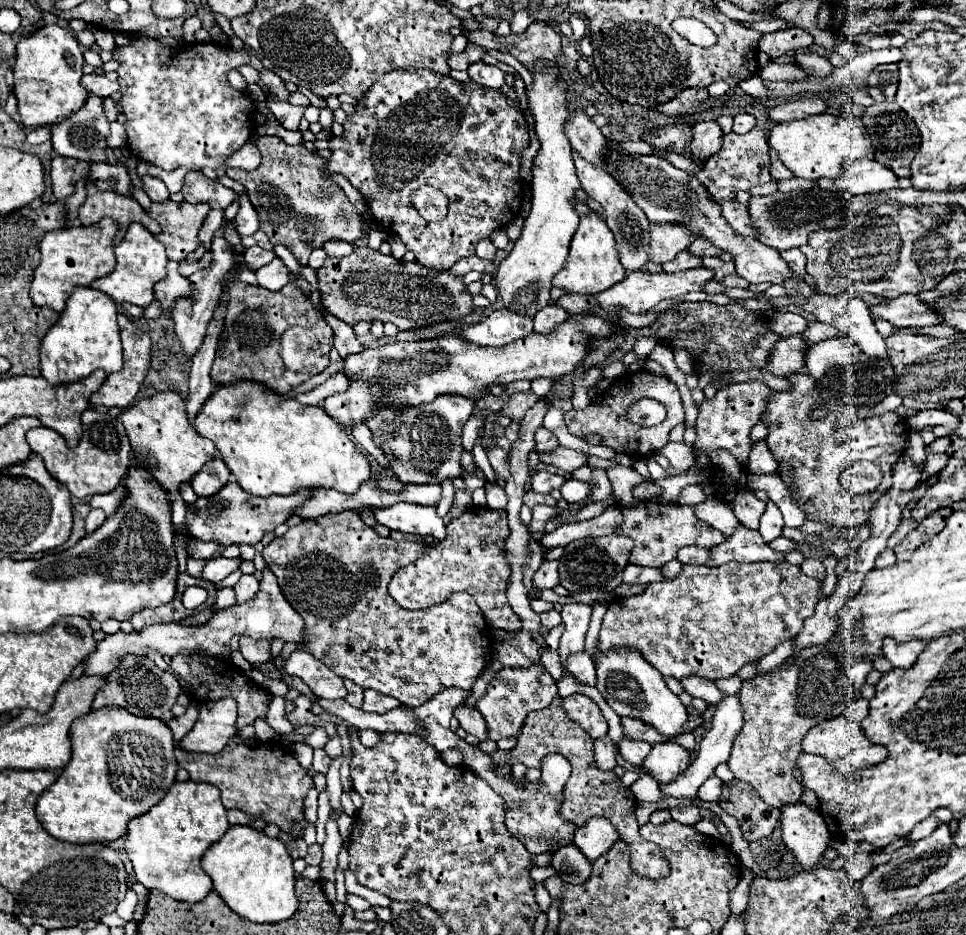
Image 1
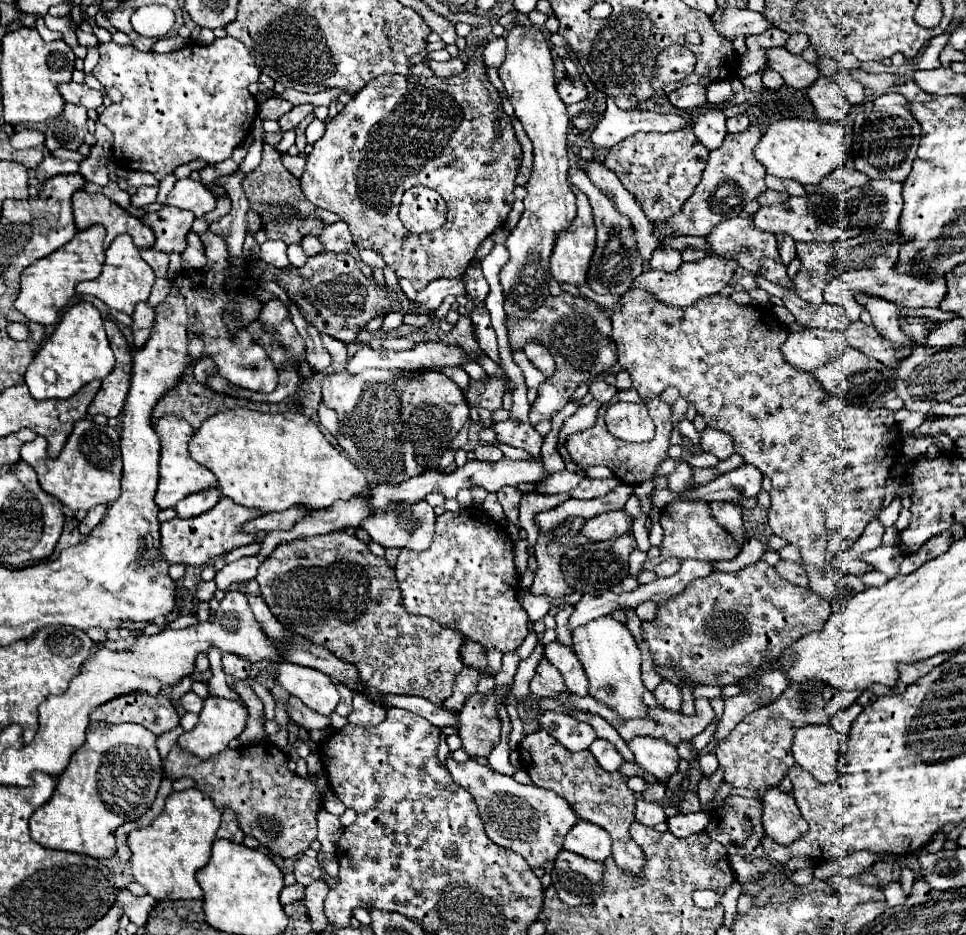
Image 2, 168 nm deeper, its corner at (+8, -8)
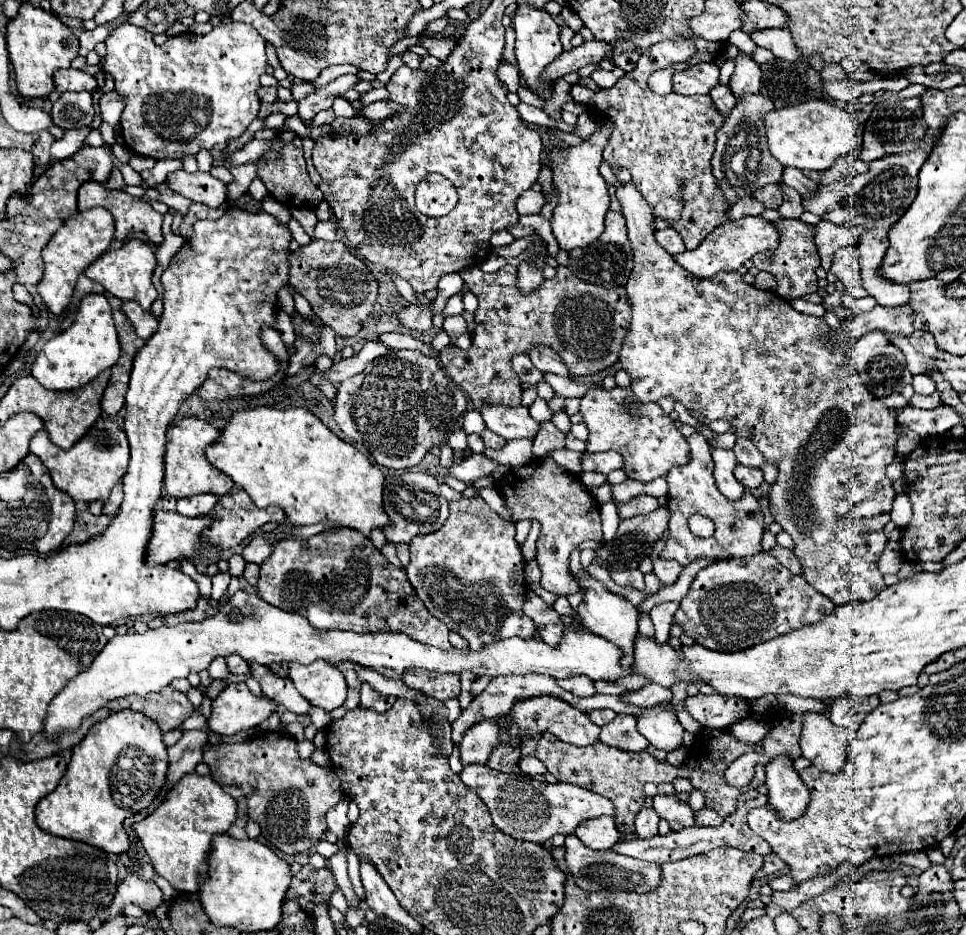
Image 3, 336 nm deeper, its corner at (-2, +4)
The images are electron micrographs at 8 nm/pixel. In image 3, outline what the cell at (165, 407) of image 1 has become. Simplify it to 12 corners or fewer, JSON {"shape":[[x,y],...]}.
{"shape":[[185,416],[167,430],[165,494],[231,494],[205,446],[219,430]]}

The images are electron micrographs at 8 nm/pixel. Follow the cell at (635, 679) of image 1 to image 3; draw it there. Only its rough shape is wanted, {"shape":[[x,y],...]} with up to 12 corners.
{"shape":[[593,578],[579,580],[577,618],[587,632],[623,650],[633,670],[637,608]]}

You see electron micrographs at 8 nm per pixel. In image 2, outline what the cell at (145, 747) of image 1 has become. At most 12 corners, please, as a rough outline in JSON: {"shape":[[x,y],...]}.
{"shape":[[89,730],[31,838],[113,858],[157,796],[157,736]]}

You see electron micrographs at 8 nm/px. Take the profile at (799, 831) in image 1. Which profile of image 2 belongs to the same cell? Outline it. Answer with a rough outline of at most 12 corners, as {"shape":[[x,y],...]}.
{"shape":[[777,786],[763,798],[763,830],[779,844],[807,832],[795,798]]}

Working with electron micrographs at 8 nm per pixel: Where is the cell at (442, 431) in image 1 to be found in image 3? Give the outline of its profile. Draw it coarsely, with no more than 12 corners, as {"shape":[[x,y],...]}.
{"shape":[[417,350],[337,388],[335,422],[409,470],[463,422],[467,398]]}

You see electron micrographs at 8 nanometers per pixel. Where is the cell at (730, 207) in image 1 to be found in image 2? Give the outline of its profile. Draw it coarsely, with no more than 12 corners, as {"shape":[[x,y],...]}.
{"shape":[[751,218],[721,222],[711,252],[793,290],[777,238]]}

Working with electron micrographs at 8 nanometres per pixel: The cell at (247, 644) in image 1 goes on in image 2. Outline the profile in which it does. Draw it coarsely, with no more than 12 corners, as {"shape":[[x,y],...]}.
{"shape":[[223,656],[223,672],[235,680],[245,680],[249,666],[237,656]]}

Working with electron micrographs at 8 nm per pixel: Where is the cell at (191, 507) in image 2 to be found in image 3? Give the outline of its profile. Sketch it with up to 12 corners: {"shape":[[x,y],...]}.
{"shape":[[211,494],[179,498],[183,516],[211,514],[219,496]]}

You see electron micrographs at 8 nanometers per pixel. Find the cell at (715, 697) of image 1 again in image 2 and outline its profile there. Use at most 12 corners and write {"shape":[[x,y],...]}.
{"shape":[[661,680],[653,690],[657,704],[667,710],[681,708],[681,692]]}

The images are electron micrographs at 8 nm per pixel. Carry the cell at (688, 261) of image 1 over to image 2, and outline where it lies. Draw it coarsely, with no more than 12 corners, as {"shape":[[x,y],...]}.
{"shape":[[663,246],[653,252],[651,268],[675,272],[681,252]]}

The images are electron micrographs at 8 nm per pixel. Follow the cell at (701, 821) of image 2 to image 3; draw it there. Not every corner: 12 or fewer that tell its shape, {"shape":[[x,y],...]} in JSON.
{"shape":[[711,808],[695,812],[695,826],[717,826],[723,818]]}

